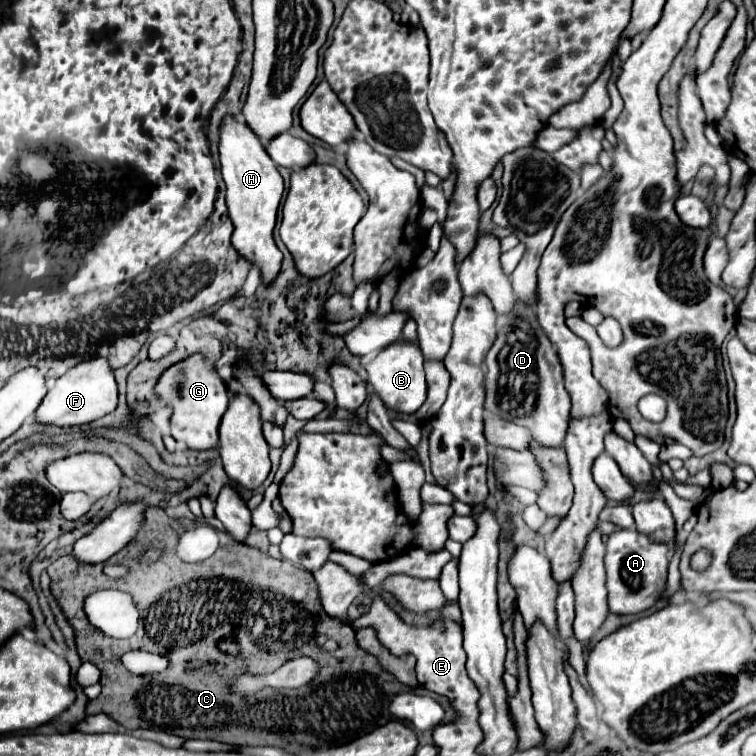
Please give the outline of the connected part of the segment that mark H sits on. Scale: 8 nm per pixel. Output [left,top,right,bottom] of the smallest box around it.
[219,117,283,285]

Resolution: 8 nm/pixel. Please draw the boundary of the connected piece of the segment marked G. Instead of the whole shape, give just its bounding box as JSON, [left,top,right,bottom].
[155,355,229,449]

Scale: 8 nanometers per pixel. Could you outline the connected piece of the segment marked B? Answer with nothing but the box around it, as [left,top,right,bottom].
[365,341,427,415]

